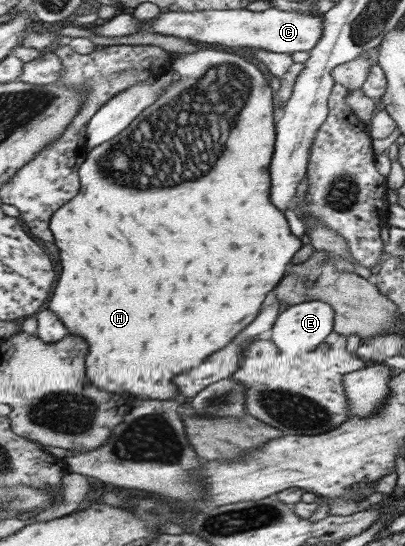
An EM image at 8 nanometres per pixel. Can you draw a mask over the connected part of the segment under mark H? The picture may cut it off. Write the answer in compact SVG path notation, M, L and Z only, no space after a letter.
M200 50L186 54L178 62L173 62L172 67L180 74L179 80L167 86L167 91L162 93L154 104L143 110L132 125L118 137L91 149L89 158L79 170L81 182L84 182L80 194L72 202L68 202L68 206L63 206L64 210L58 209L51 218L51 231L56 234L55 242L64 250L64 254L60 256L60 286L56 286L54 290L50 308L60 316L60 320L70 328L72 334L88 338L92 350L87 378L102 390L123 395L132 394L133 402L142 399L170 400L178 393L181 394L172 378L202 364L211 354L230 344L232 338L244 330L244 326L252 324L266 300L266 294L275 290L279 282L290 272L286 271L286 268L292 262L294 254L302 248L302 240L292 234L284 213L276 210L276 206L270 202L271 162L275 156L277 141L272 98L274 90L270 86L270 81L266 80L266 76L252 62L220 50Z

